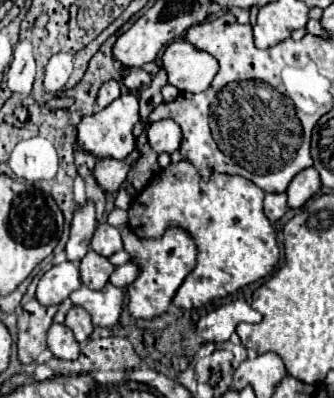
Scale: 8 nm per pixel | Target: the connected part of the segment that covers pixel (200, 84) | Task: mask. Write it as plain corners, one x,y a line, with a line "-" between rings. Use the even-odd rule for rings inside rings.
178,40
166,48
162,68
168,74
168,84
180,92
202,92
210,88
218,72
218,60
186,40

